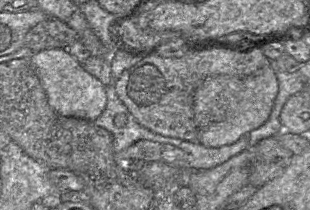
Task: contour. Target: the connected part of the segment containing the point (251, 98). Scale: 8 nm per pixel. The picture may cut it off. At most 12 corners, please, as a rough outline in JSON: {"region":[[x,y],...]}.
{"region":[[273,62],[217,75],[194,93],[199,142],[221,147],[269,119]]}

